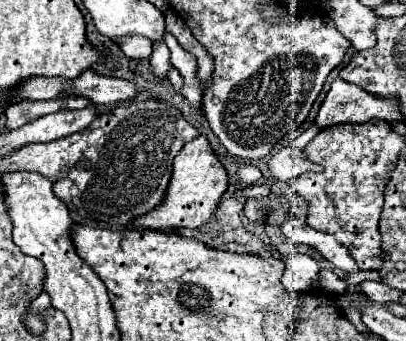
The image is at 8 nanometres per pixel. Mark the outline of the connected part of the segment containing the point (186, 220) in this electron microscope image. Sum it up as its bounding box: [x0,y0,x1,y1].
[133,134,229,230]

